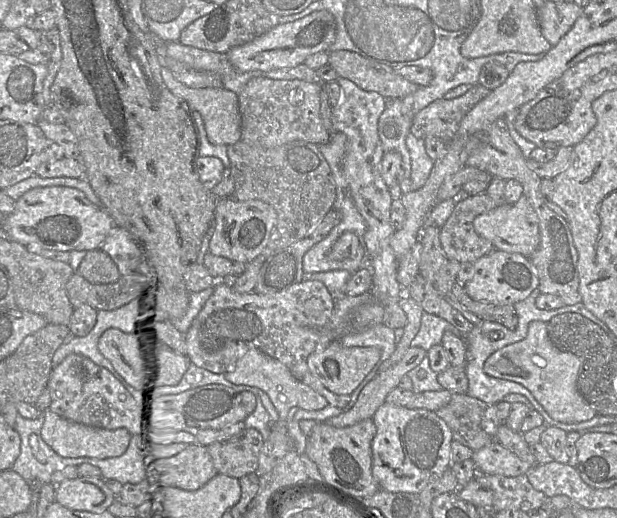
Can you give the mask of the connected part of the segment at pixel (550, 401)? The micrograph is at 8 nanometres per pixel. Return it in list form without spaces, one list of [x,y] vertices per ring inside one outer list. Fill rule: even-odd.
[[[532,321],[527,336],[492,353],[485,361],[484,372],[495,378],[521,384],[528,389],[551,418],[563,423],[578,423],[597,415],[595,409],[583,398],[577,388],[580,359],[570,352],[560,351],[549,339],[547,325]]]

